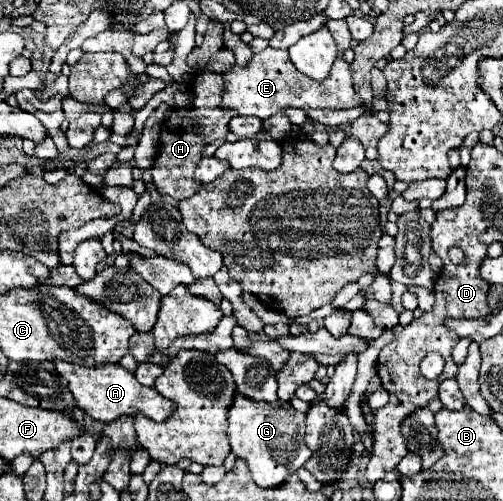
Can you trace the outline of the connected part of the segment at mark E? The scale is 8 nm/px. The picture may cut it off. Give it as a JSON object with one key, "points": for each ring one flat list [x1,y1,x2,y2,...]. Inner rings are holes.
{"points":[[329,19,327,29,339,43,339,55,337,55,333,71,331,71,329,79,325,79,325,83,313,83,313,79,305,79,305,75,301,75,293,67,293,63,289,59,289,51,267,47,265,51,259,53,259,57,255,57,249,63,249,67,243,67,243,69,233,67,229,73,223,75,223,79,225,79,223,111,231,109,237,115,255,115,255,117,267,119,287,107,297,107,297,109,353,109,353,107,359,107,363,99,353,89,349,63,343,59,343,53,351,47,353,37,351,37,345,21]]}

